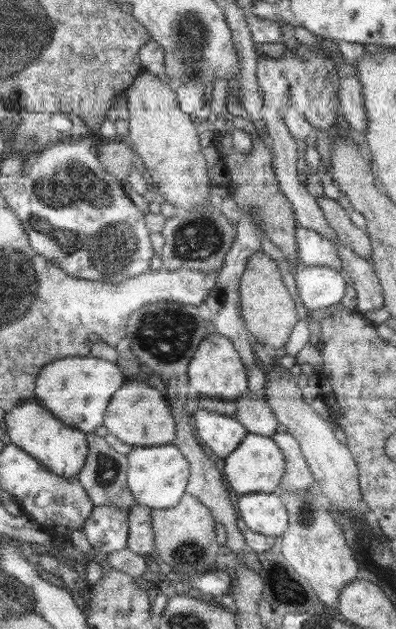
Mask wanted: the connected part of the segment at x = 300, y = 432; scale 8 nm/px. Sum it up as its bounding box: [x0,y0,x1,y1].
[266,359,369,517]

